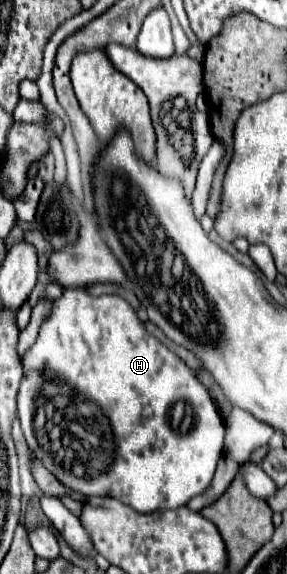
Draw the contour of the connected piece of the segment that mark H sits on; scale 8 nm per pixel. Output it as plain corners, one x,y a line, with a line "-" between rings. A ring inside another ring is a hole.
65,289
63,297
55,299
53,313
41,325
35,345
23,355
23,379
17,393
17,411
29,449
65,487
85,497
115,497
141,513
175,509
203,493
209,487
215,465
223,455
225,427
209,391
173,351
145,331
133,307
119,295
93,297
85,289
-
47,373
49,379
67,381
83,399
73,395
73,391
65,399
51,399
53,405
57,405
55,401
61,401
61,407
55,409
55,419
45,429
37,429
35,435
35,399
41,395
-
69,431
77,433
77,439
61,439

